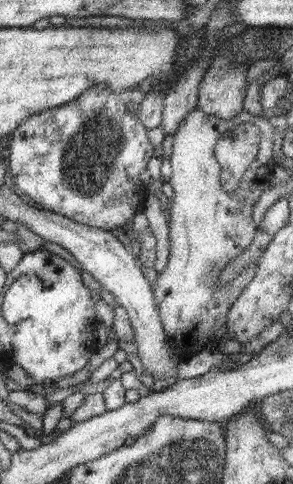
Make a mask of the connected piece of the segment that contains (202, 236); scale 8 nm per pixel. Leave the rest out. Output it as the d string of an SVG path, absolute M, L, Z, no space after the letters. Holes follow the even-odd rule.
M198 108L182 120L174 134L170 156L172 176L168 181L174 195L167 211L171 248L168 265L158 276L154 293L163 329L182 360L191 359L201 351L220 351L220 343L234 340L233 331L229 331L230 309L257 275L257 262L246 266L227 285L216 278L234 259L248 251L255 239L252 209L271 183L272 169L276 167L272 158L275 137L274 126L266 117L246 112L237 118L222 119ZM239 123L251 123L260 128L264 135L264 157L262 163L254 163L254 173L244 177L242 185L230 194L220 184L215 145L225 131L232 131Z

